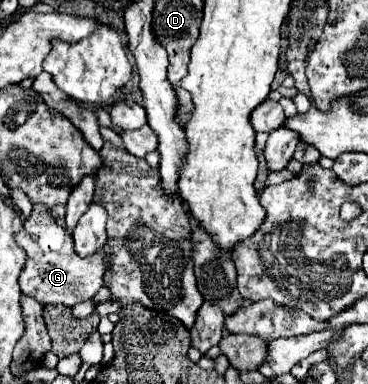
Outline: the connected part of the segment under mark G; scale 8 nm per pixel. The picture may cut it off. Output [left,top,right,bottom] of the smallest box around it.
[16,205,106,307]

